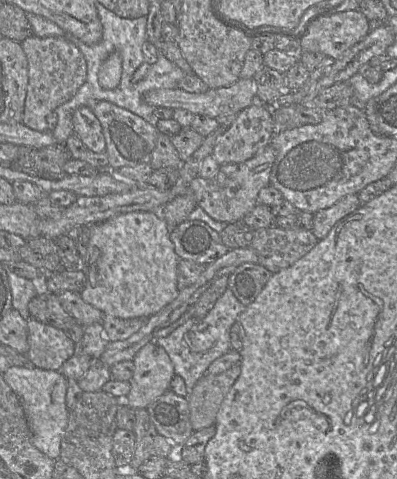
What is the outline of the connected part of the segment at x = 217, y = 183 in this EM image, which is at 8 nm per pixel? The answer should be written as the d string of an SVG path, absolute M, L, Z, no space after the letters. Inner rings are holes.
M268 144L245 162L220 165L219 171L211 178L195 177L188 189L195 196L197 205L213 219L223 223L239 222L257 205L260 190L270 185L274 161L274 149Z

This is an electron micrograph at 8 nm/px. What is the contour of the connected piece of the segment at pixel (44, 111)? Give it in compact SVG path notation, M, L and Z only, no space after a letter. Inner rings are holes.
M31 35L21 42L28 63L28 85L21 123L28 128L46 132L46 118L57 107L69 101L84 84L86 60L74 43L66 37L37 37Z

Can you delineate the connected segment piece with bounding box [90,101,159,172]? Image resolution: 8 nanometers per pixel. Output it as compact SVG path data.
M99 101L90 108L102 126L106 141L105 152L108 156L111 171L115 172L123 166L150 163L159 133L155 122L147 121L129 110L107 101Z

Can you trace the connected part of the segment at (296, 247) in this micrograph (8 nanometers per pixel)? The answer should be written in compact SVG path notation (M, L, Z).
M273 225L255 230L250 246L258 255L258 263L274 274L303 258L318 242L311 230L282 229Z

